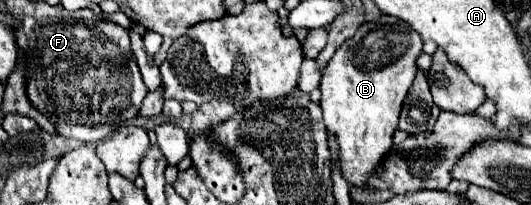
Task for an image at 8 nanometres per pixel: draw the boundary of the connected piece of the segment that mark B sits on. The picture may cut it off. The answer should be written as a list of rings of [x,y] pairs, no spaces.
[[[386,18],[382,24],[364,24],[352,40],[346,40],[332,60],[326,64],[320,82],[320,108],[324,124],[338,142],[338,164],[348,186],[368,188],[370,176],[378,174],[382,156],[392,148],[392,136],[398,128],[398,116],[402,102],[408,94],[410,84],[416,76],[416,58],[422,54],[422,38],[406,24],[396,18]]]

